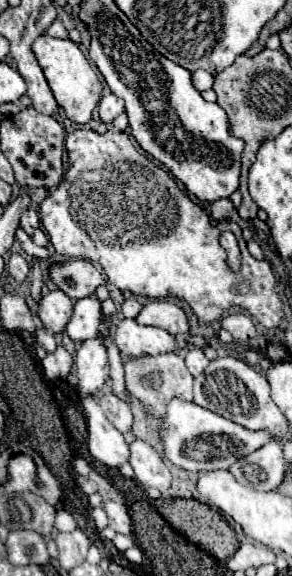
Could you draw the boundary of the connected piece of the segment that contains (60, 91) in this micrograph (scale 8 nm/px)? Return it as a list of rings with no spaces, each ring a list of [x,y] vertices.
[[[38,36],[32,44],[32,52],[34,52],[38,64],[42,66],[42,72],[46,76],[46,82],[48,82],[58,106],[64,108],[66,116],[76,124],[90,122],[92,112],[100,102],[102,82],[100,82],[96,70],[92,70],[90,62],[82,54],[82,50],[78,48],[78,44],[74,44],[72,40],[60,40],[60,38],[52,38],[52,36]]]

